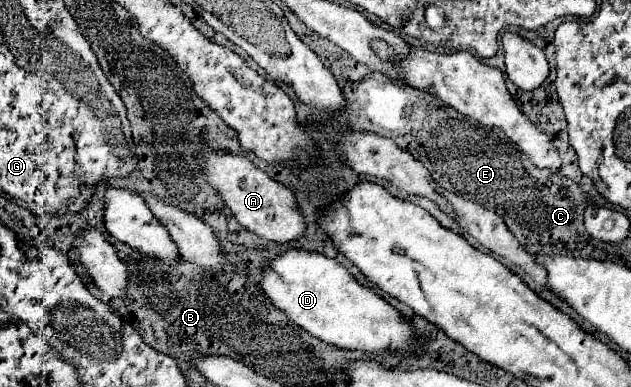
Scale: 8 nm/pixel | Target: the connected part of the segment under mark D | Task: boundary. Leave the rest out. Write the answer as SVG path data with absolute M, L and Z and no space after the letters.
M289 248L271 258L261 274L261 290L265 290L265 296L269 296L273 306L281 308L281 312L285 312L297 326L327 344L349 350L381 352L389 348L407 350L415 342L413 328L393 306L361 286L335 260L329 260L319 252Z

